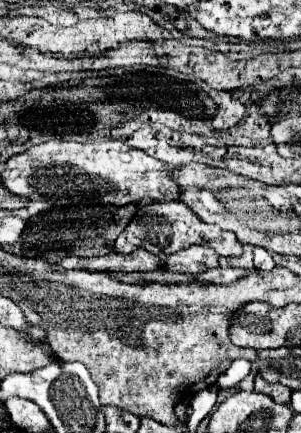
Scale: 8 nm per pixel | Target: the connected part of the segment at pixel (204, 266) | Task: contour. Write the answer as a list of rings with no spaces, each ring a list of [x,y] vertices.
[[[191,246],[187,250],[179,250],[177,254],[171,254],[165,258],[165,268],[173,272],[185,272],[185,274],[201,274],[209,268],[219,266],[219,256],[209,246]]]

